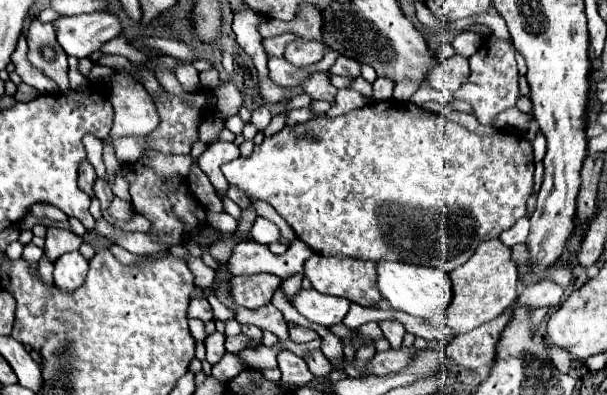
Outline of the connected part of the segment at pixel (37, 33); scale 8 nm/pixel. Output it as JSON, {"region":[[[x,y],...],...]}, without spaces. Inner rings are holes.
{"region":[[[34,19],[28,35],[28,61],[38,67],[46,77],[54,79],[60,89],[68,89],[68,55],[56,41],[54,23],[42,23]]]}

